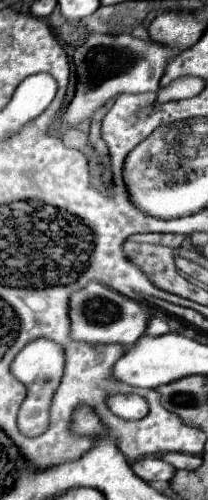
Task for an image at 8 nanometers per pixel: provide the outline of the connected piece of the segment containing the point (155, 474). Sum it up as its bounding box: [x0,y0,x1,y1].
[131,457,177,483]

